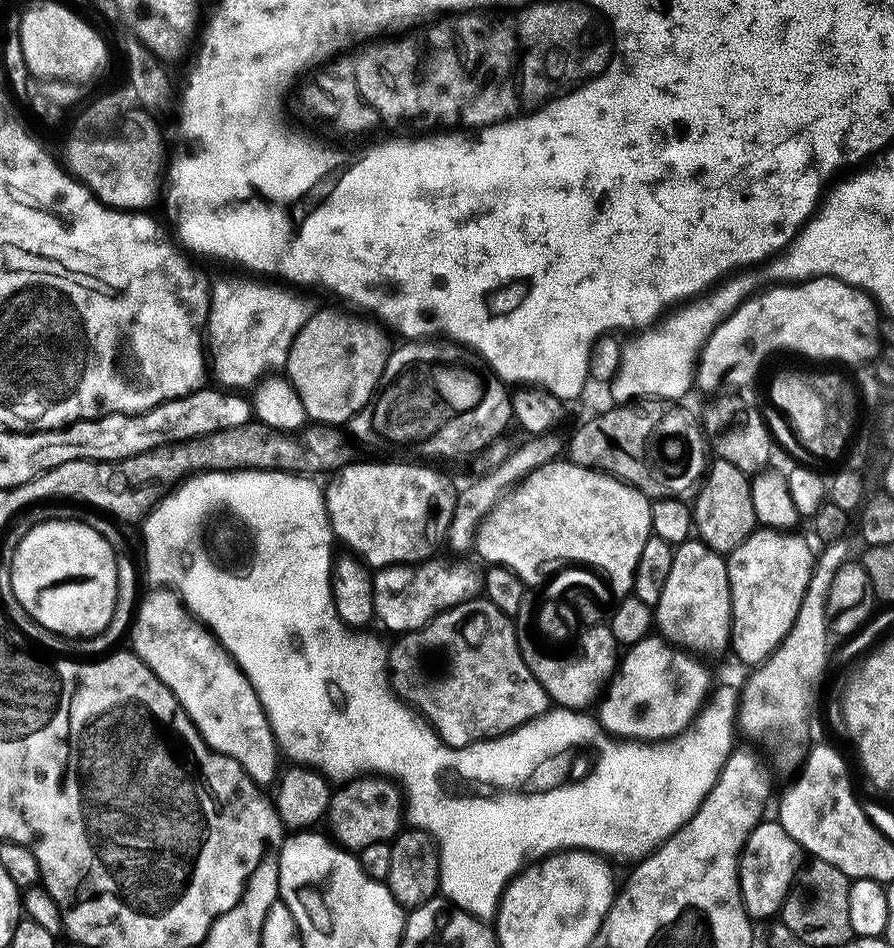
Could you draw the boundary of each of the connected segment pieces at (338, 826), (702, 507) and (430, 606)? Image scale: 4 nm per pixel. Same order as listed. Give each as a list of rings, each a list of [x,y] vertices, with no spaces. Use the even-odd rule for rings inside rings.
[[[364,774],[339,785],[331,793],[326,813],[326,824],[332,827],[335,843],[349,850],[391,841],[401,831],[402,792],[391,779],[376,774]]]
[[[719,458],[713,461],[713,464],[711,461],[707,465],[706,475],[699,485],[701,488],[696,496],[696,504],[694,500],[694,532],[708,547],[721,554],[727,554],[734,551],[758,527],[754,500],[751,498],[752,481],[749,473],[738,470],[738,466]]]
[[[432,558],[427,561],[423,561],[413,572],[415,572],[414,576],[410,579],[411,569],[407,565],[392,565],[388,568],[379,569],[373,575],[372,585],[374,586],[374,610],[376,611],[375,619],[377,621],[381,620],[382,623],[385,624],[386,627],[389,628],[390,631],[396,632],[395,634],[403,634],[405,632],[415,632],[417,628],[423,628],[425,624],[430,623],[434,617],[437,616],[440,612],[445,612],[448,608],[453,608],[454,606],[458,606],[462,601],[466,599],[473,599],[482,588],[482,578],[477,572],[470,566],[466,564],[456,564],[454,562],[444,562],[440,560],[441,558]]]

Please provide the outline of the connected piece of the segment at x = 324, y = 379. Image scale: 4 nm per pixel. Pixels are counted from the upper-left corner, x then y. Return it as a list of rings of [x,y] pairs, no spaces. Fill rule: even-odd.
[[[313,311],[298,330],[288,351],[286,379],[301,399],[303,415],[312,419],[309,421],[344,426],[351,416],[373,403],[386,370],[390,343],[389,333],[379,323],[368,320],[344,312]]]

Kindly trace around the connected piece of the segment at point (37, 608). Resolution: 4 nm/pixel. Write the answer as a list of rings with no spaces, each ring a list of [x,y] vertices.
[[[83,519],[76,520],[44,520],[41,524],[33,523],[28,531],[20,537],[16,553],[12,559],[12,585],[14,586],[14,594],[18,598],[18,602],[22,602],[22,606],[32,617],[36,619],[42,626],[46,626],[46,630],[56,632],[59,636],[65,638],[89,638],[95,636],[96,633],[102,631],[106,621],[114,614],[114,606],[116,605],[116,587],[118,586],[118,578],[116,577],[116,558],[118,552],[110,546],[110,542],[106,542],[106,538],[102,538],[102,534],[98,534],[98,530],[94,530],[90,526],[86,526]]]

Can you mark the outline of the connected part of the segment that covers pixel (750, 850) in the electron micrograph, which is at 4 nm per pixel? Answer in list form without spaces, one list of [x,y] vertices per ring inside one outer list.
[[[761,822],[753,829],[744,843],[744,851],[740,853],[738,861],[740,897],[744,899],[744,909],[748,911],[749,917],[757,921],[764,920],[767,916],[775,917],[783,908],[801,863],[800,856],[802,857],[800,845],[794,842],[794,838],[790,838],[790,834],[786,834],[782,825],[779,822],[768,823]]]

